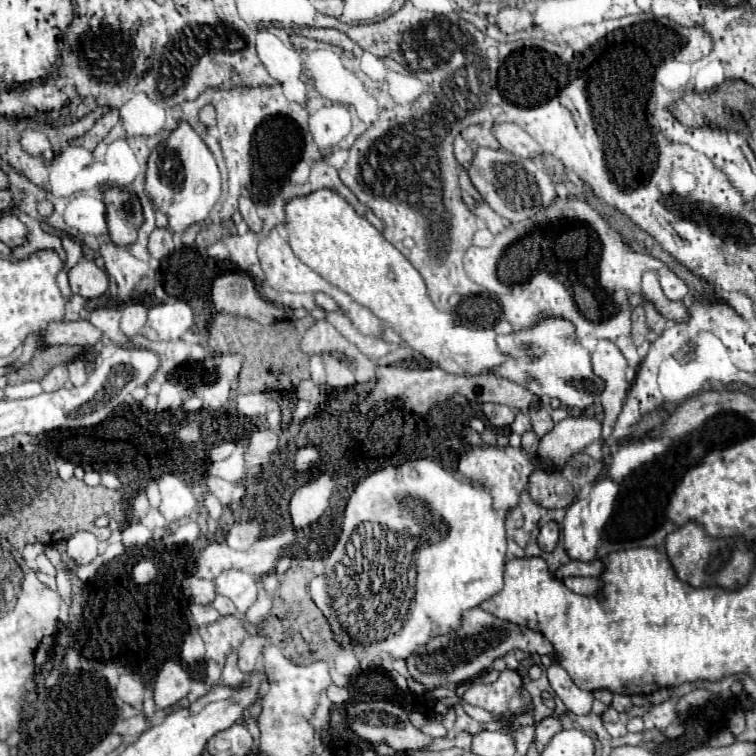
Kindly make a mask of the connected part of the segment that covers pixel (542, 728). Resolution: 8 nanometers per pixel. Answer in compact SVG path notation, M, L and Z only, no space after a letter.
M547 717L543 719L539 725L537 725L537 733L535 733L535 745L539 751L543 751L543 747L549 743L549 739L559 733L563 727L561 727L561 721L557 717Z

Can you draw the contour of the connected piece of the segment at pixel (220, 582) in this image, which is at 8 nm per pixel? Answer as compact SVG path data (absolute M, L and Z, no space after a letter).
M225 571L215 579L217 593L229 597L239 613L245 613L257 601L257 583L255 577L243 571Z

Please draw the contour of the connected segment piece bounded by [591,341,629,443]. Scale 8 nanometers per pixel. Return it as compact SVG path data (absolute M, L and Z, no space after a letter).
M599 341L593 355L593 371L605 381L605 391L601 395L601 403L605 409L605 419L603 419L603 431L601 431L601 443L609 439L617 415L621 413L623 399L629 389L627 381L627 361L623 353L611 343L611 341Z

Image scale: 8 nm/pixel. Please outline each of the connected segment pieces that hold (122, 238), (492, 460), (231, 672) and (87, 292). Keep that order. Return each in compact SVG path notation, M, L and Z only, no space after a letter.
M107 189L105 205L107 205L109 239L117 247L133 245L137 241L137 231L143 223L143 211L139 199L121 189Z
M471 447L463 455L459 455L461 475L465 475L473 483L489 489L491 497L493 497L493 509L497 509L501 513L509 513L511 509L515 509L515 505L519 503L519 495L525 489L529 475L533 473L535 467L537 467L537 463L533 463L531 455L527 455L523 449L513 449L513 447L503 447L503 449Z
M231 653L231 655L227 657L227 663L225 663L225 669L223 669L221 683L223 683L225 687L233 687L233 689L243 687L245 675L239 673L239 667L237 667L237 653Z
M81 259L69 271L69 283L71 283L71 291L85 299L97 299L105 295L109 289L107 273L101 267L97 267L95 261L87 261L87 259Z

